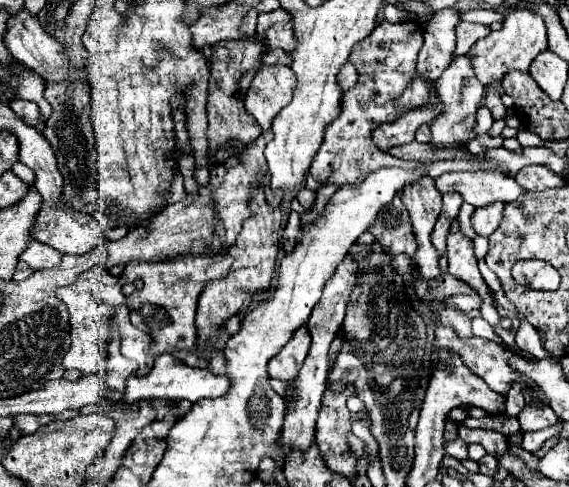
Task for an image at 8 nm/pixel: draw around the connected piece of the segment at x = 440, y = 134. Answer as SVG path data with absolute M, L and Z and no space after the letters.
M462 55L456 57L450 67L442 73L436 85L436 93L440 101L444 103L444 113L430 125L432 129L432 143L438 147L450 147L450 145L462 145L462 139L472 135L472 129L476 125L476 109L480 107L480 101L484 97L484 87L478 79L474 79L474 69L470 65L470 57Z

